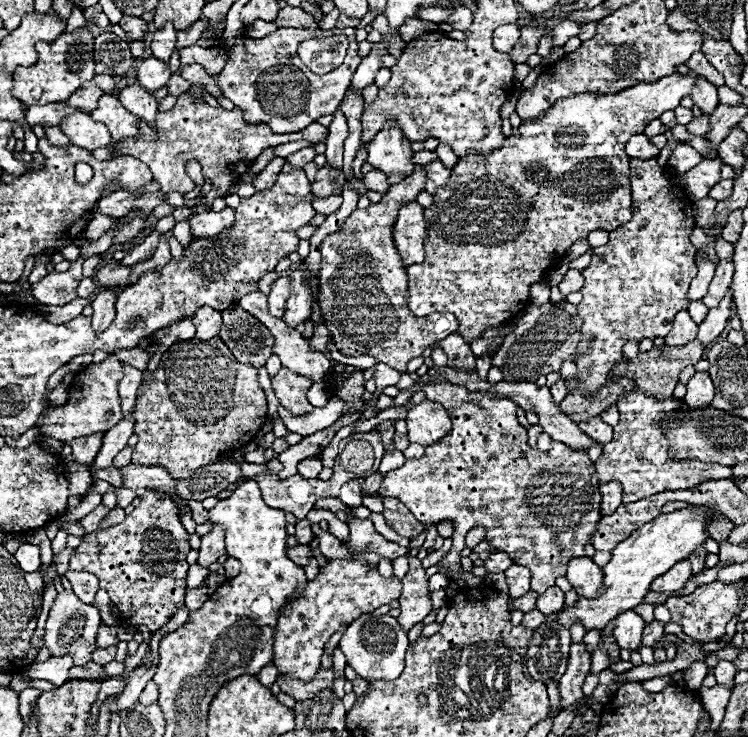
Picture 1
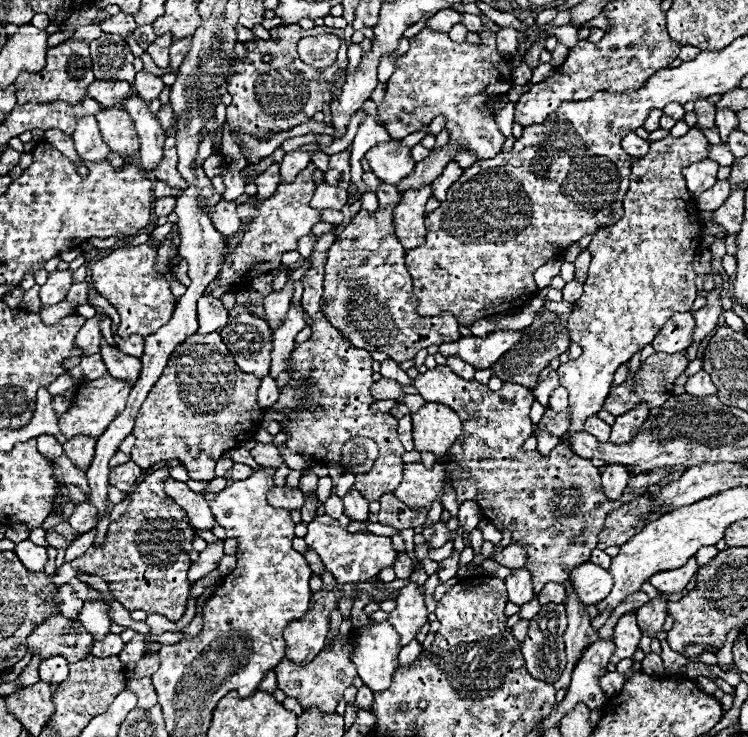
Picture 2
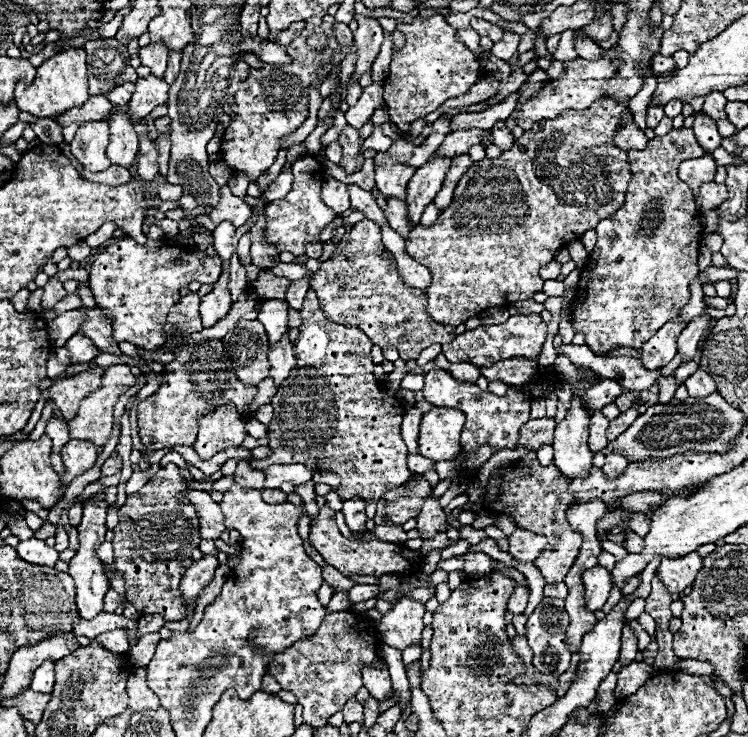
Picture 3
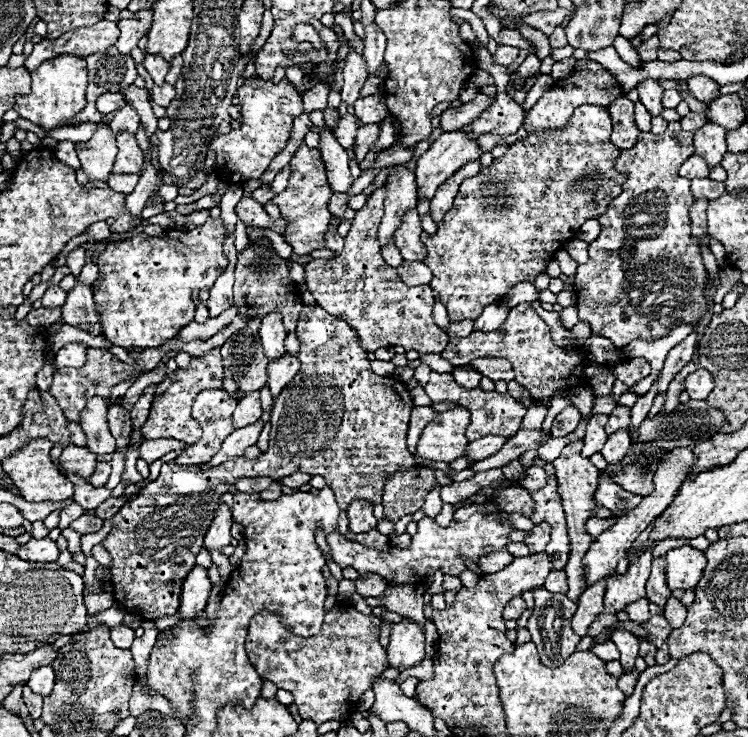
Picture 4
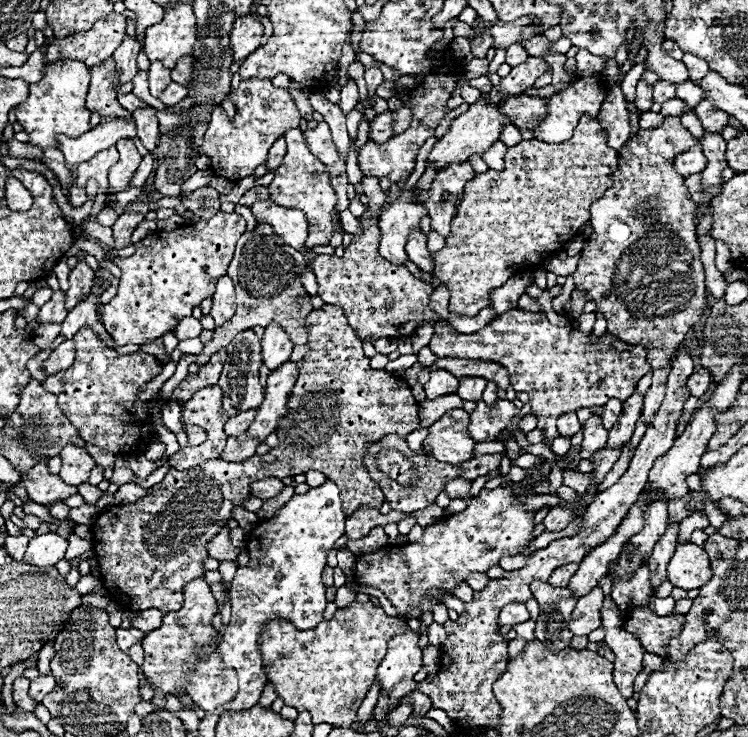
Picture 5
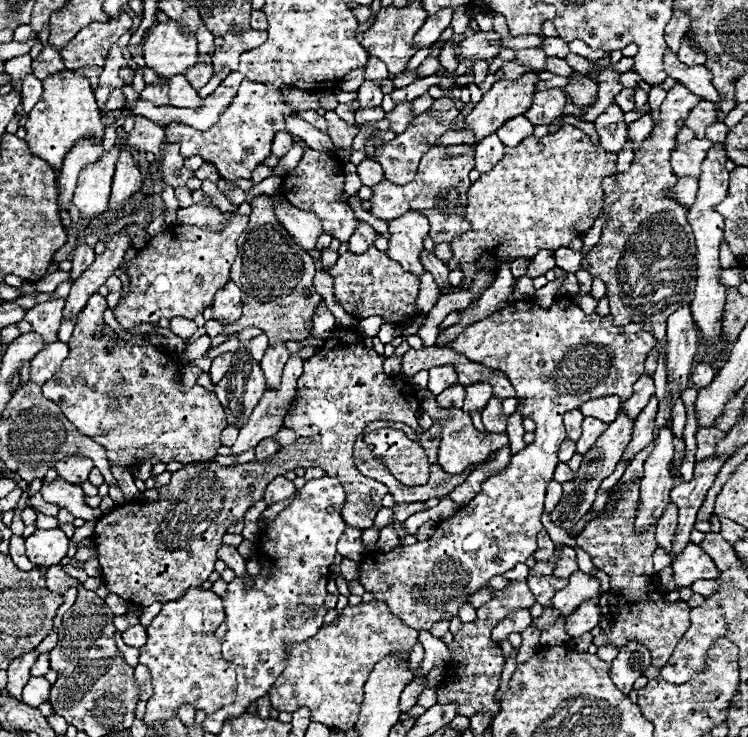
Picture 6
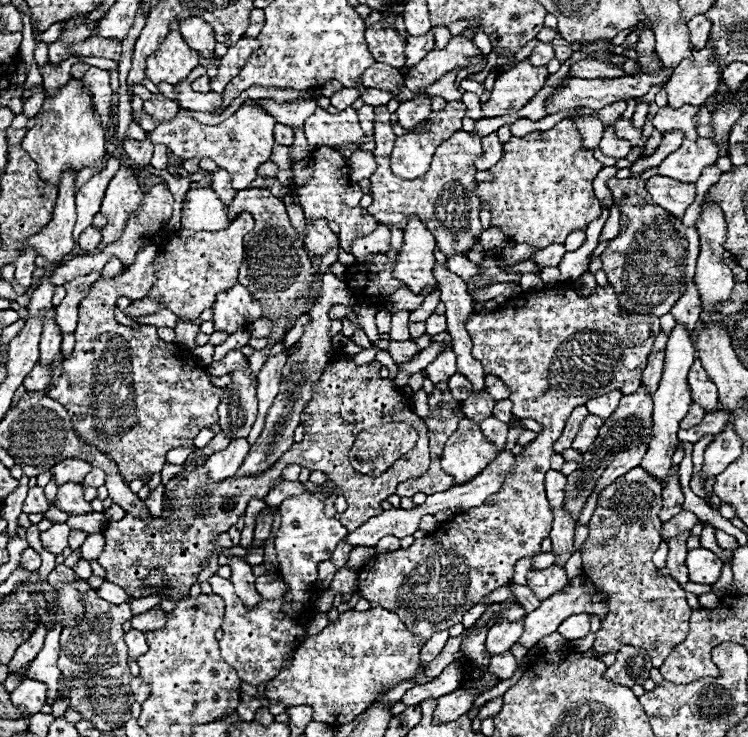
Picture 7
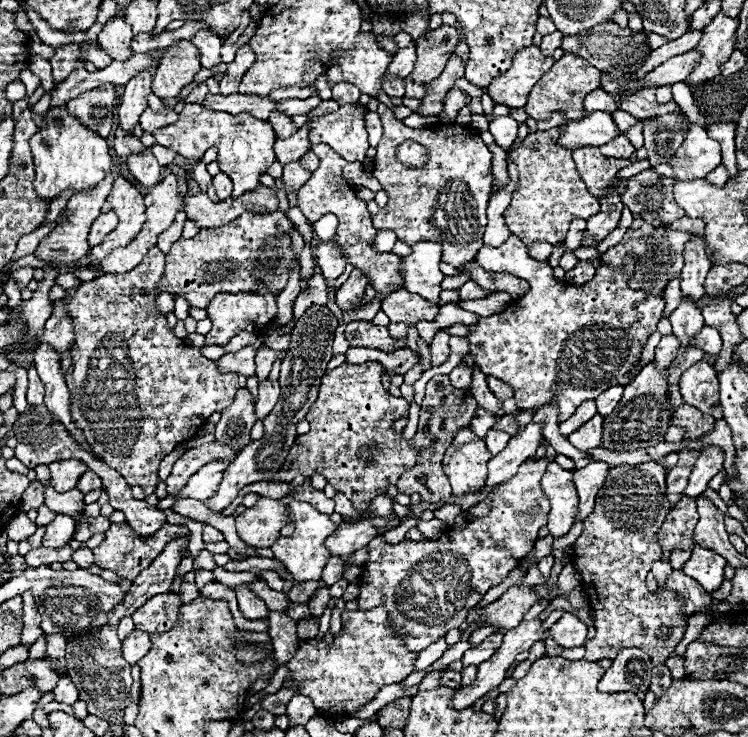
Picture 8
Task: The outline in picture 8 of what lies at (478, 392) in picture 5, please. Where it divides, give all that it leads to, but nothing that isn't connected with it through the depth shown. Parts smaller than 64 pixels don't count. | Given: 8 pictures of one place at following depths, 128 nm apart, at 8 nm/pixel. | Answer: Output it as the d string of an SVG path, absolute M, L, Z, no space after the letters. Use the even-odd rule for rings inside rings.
M476 408L476 416L474 416L474 420L470 422L470 428L472 428L480 438L484 438L486 432L488 432L494 424L496 424L496 418L492 416L492 412L488 412L488 410L484 410L484 408Z

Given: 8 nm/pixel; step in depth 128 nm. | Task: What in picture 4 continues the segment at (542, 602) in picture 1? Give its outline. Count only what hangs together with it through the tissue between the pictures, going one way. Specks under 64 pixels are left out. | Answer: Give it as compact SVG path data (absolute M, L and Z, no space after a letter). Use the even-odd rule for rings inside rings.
M550 572L546 582L544 582L544 588L548 592L556 592L556 594L566 594L568 592L568 584L566 584L566 574L564 572Z

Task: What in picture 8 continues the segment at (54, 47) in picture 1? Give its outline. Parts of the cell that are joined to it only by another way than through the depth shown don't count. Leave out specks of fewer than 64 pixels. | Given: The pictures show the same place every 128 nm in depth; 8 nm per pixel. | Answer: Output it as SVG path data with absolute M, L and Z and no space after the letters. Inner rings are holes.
M52 106L44 114L44 126L30 138L30 148L34 156L34 190L44 200L54 200L60 192L74 188L74 192L84 192L94 188L110 170L112 158L108 154L106 140L96 136L90 128L84 128L76 116L72 116L64 106Z

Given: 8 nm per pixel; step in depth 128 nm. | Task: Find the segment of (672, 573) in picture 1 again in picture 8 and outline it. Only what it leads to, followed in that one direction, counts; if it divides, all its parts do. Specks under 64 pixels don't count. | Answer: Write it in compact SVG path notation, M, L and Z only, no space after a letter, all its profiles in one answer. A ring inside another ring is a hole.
M694 546L690 560L682 566L682 570L686 576L694 578L704 590L714 592L724 580L724 564L726 560L720 554L704 546Z

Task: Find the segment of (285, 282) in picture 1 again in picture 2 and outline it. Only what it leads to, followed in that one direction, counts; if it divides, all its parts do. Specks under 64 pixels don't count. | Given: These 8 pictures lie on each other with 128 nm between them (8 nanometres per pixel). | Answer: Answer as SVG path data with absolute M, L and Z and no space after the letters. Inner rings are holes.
M306 260L302 267L294 270L294 272L288 276L288 286L284 286L284 288L278 290L278 292L270 292L270 294L264 298L266 320L268 320L268 324L270 324L272 330L276 330L276 328L282 324L284 314L288 312L288 306L290 306L290 300L292 300L294 282L300 280L309 267L310 262Z

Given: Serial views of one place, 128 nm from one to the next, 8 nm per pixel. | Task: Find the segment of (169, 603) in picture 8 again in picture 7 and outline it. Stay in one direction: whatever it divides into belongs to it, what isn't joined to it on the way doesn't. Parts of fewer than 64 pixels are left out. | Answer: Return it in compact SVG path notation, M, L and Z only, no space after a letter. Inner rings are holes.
M152 608L140 616L132 618L132 628L140 630L140 632L148 632L148 630L156 630L162 628L166 622L166 612L160 608Z

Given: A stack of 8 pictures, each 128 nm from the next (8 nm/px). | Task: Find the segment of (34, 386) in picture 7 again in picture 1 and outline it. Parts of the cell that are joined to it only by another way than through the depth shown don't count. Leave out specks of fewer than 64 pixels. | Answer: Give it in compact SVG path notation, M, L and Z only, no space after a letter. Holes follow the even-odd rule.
M114 290L98 292L98 298L92 302L92 308L94 308L92 326L96 332L104 332L112 324L116 316L116 300L118 300L118 294Z

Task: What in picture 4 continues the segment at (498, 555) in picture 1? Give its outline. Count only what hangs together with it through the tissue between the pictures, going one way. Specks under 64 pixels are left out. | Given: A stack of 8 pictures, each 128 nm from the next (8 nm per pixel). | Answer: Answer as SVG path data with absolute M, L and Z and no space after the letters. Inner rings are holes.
M542 522L530 530L530 534L524 538L524 544L530 548L532 554L544 552L544 548L548 544L548 536L550 536L550 524Z

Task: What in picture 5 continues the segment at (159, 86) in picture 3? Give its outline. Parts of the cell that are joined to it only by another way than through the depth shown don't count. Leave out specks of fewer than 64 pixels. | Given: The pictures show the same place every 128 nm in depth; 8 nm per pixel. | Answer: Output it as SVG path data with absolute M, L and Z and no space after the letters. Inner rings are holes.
M172 82L172 84L168 84L168 88L160 94L160 100L162 100L166 106L174 106L174 104L178 104L186 94L188 94L188 90L186 90L184 86ZM108 120L104 124L98 124L96 128L84 132L78 138L58 136L58 148L62 150L66 164L70 170L76 170L84 160L90 160L96 156L96 152L102 152L104 148L114 146L122 138L134 138L136 136L136 124L132 120Z

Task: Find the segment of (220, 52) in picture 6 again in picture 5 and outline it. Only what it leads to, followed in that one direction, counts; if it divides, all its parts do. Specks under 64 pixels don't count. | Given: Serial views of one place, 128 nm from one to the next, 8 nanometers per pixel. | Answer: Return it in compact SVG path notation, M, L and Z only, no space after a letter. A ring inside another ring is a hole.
M252 14L236 18L232 34L230 34L234 62L252 54L258 48L260 38L262 38L262 24L258 18L254 18Z

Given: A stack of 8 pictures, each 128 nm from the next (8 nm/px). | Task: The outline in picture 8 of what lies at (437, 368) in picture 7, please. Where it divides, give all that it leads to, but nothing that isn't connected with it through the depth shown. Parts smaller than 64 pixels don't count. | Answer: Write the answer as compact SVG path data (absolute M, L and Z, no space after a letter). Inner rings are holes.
M438 330L432 344L430 344L430 358L432 358L432 366L440 366L446 362L448 354L450 354L450 346L448 346L448 338L450 334L446 330Z

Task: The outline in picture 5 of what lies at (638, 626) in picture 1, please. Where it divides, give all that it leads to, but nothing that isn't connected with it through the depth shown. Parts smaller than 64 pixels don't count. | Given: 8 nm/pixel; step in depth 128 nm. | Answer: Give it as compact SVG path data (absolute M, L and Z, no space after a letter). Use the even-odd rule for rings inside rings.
M604 614L602 626L606 628L606 644L616 654L614 660L614 682L618 690L624 694L624 698L630 698L634 694L632 684L638 676L638 670L642 666L644 648L642 644L630 634L624 632L624 628L618 628L616 622L620 622L618 614Z

